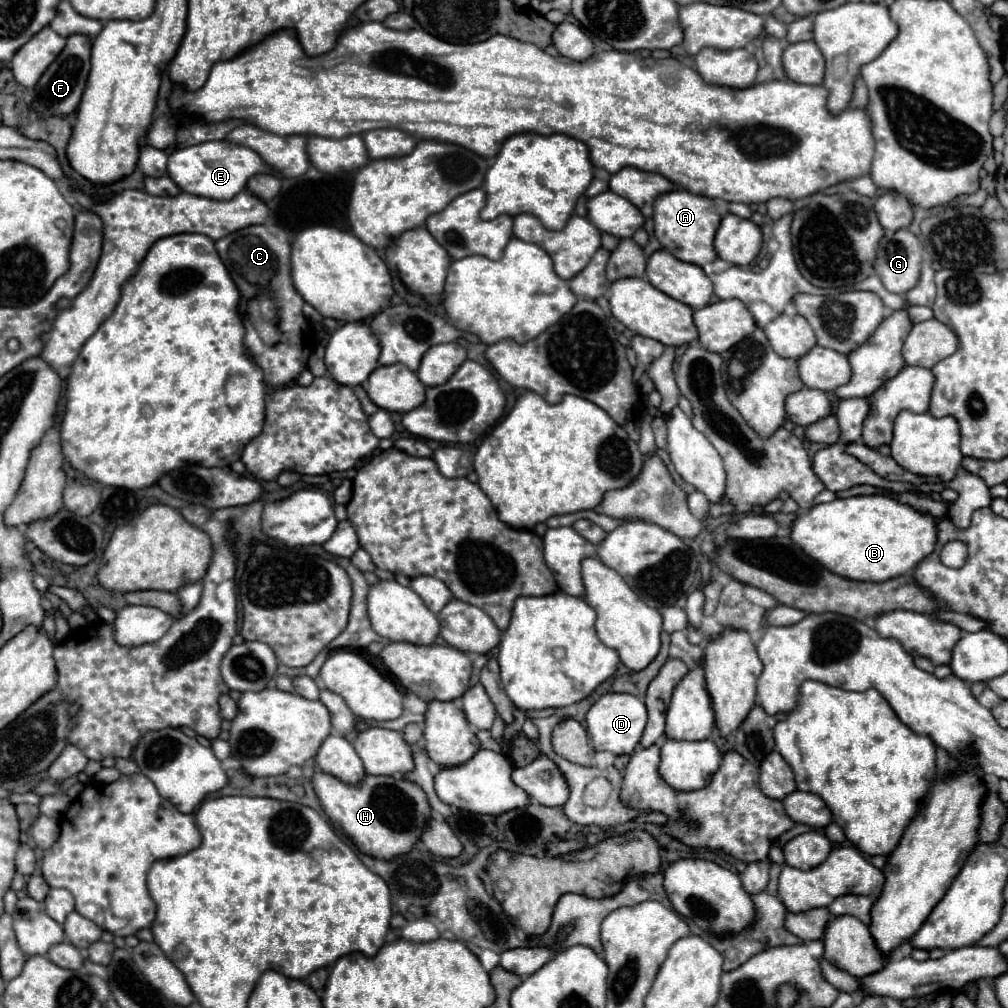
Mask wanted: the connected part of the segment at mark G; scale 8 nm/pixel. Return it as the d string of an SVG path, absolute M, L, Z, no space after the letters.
M886 231L878 245L874 273L882 279L888 291L904 295L920 277L922 253L924 247L912 231Z

